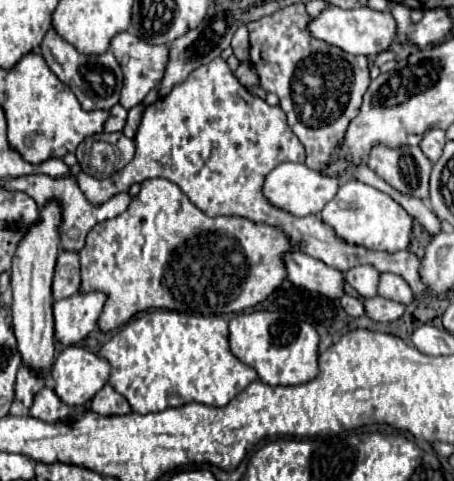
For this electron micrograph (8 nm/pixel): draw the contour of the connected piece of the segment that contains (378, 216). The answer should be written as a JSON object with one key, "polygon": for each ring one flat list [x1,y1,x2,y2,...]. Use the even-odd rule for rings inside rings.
{"polygon":[[348,181,344,183,336,197,326,203,320,211,320,219,334,229,334,233,350,245,362,245,374,251,388,251,396,253,408,247,412,235,412,217,398,205,390,195,362,183,362,181]]}

